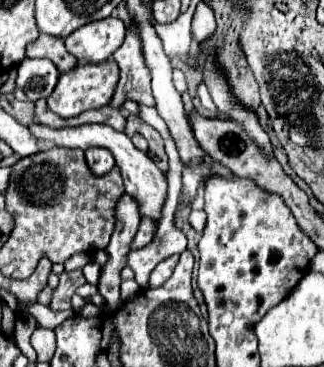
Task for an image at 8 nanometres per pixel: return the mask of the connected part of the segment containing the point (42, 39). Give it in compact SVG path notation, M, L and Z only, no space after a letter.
M40 33L40 37L26 47L26 57L48 57L58 71L70 71L76 65L76 59L66 51L64 41L58 37L50 37Z

